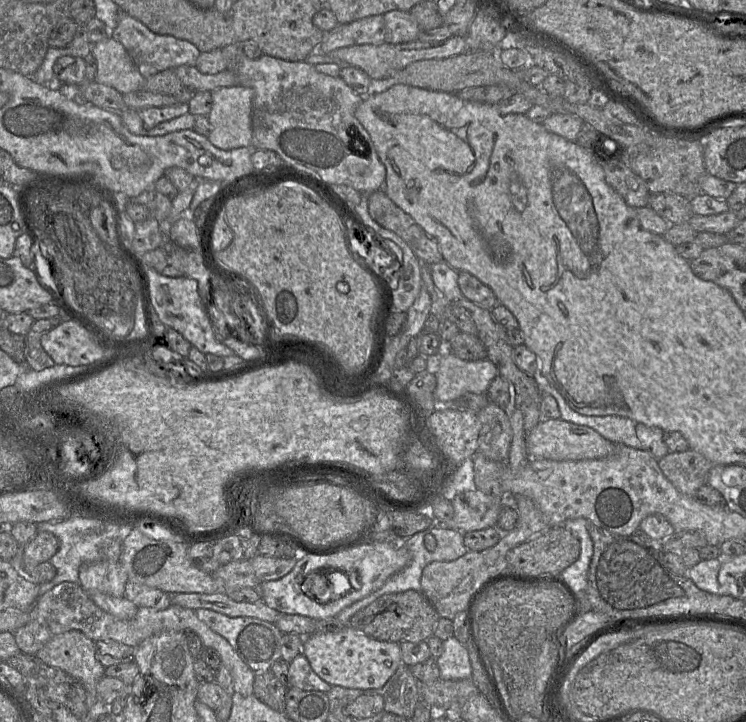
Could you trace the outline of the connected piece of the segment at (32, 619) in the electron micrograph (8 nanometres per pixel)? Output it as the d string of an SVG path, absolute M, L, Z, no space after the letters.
M62 582L38 597L35 604L29 609L28 623L16 630L14 637L21 652L36 655L54 636L70 630L78 630L94 642L113 640L134 648L145 639L162 631L191 630L200 637L203 647L212 648L219 654L222 665L229 670L232 676L234 692L245 697L253 694L255 672L240 658L230 643L202 622L192 609L173 604L165 610L138 607L134 618L120 620L99 608L79 583Z

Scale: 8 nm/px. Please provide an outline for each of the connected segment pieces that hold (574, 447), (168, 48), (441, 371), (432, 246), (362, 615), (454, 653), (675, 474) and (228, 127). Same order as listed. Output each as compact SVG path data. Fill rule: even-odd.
M542 419L525 438L526 450L531 459L579 461L601 459L613 453L614 444L594 429L559 419Z
M118 5L117 7L120 16L111 37L122 43L143 77L149 78L160 71L181 65L195 66L201 53L195 45L171 35L156 34L141 20L125 12Z
M445 348L435 354L440 354L434 390L438 402L453 401L468 392L487 393L491 381L498 375L497 367L487 358L462 360Z
M383 190L371 193L368 198L368 210L370 216L380 226L401 237L423 263L430 265L443 260L436 239L428 235Z
M406 590L378 597L347 621L339 621L336 616L316 619L315 632L337 632L342 628L352 628L380 641L418 642L426 641L433 635L439 618L434 606L422 591Z
M454 636L443 641L443 653L437 659L441 680L472 679L472 665L468 656L466 644L461 644Z
M688 449L669 452L658 460L658 465L677 490L696 498L698 489L707 484L709 472L715 464L702 454Z
M240 85L212 91L209 141L217 148L231 150L252 145L252 104L254 90Z

